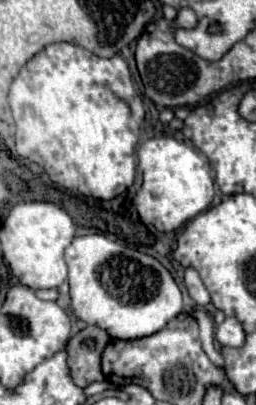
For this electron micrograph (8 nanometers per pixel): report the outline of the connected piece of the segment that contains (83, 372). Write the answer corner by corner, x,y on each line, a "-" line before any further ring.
87,326
69,340
67,366
73,382
79,388
87,388
91,382
105,380
101,372
101,352
109,340
111,336
97,326

